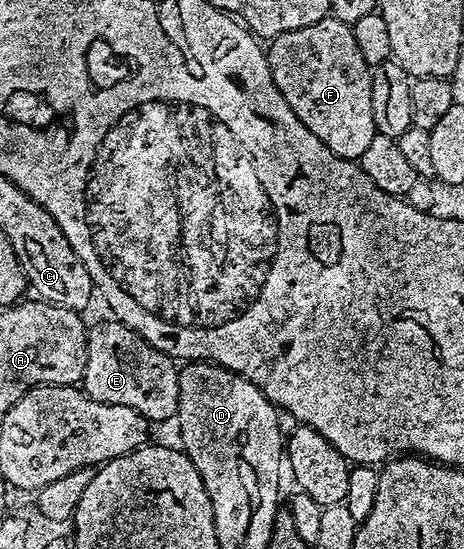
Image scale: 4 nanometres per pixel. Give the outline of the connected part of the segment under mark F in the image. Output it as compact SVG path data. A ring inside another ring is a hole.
M324 22L276 36L269 44L269 63L273 82L296 119L334 156L358 161L377 130L373 122L372 69L361 58L350 27Z

